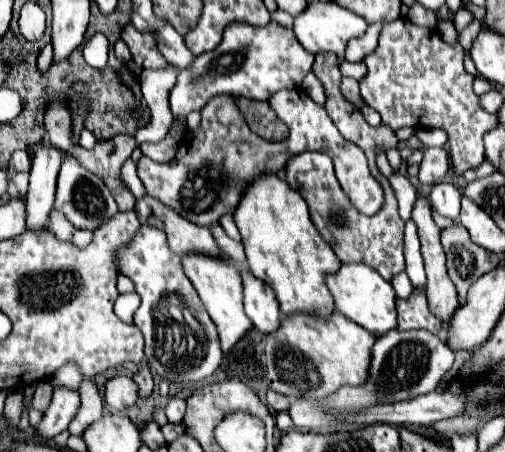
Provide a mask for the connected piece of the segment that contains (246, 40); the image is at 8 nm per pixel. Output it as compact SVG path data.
M231 22L225 28L223 42L213 52L197 56L189 70L179 72L177 84L169 96L171 110L175 116L201 110L203 104L217 94L269 100L277 90L299 88L303 78L309 74L313 60L315 56L293 38L293 32L277 22L265 26Z

